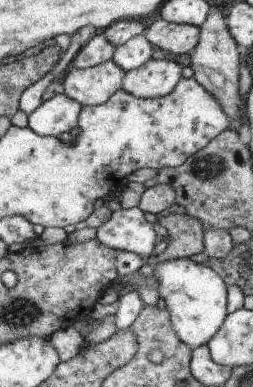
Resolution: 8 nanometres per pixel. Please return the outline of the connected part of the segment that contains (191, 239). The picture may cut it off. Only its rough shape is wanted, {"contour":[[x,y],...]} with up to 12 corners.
{"contour":[[169,214],[154,223],[167,232],[145,268],[204,250],[201,221]]}

